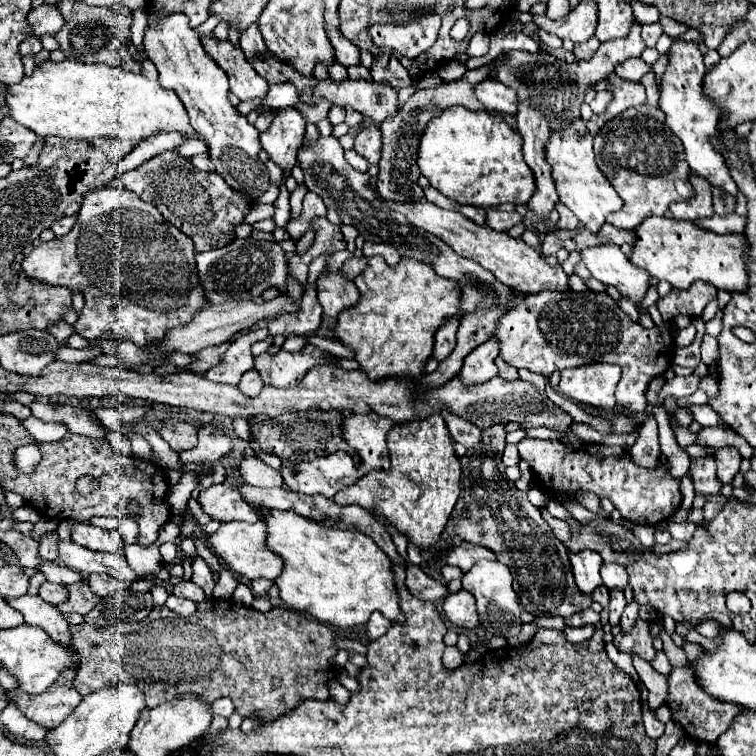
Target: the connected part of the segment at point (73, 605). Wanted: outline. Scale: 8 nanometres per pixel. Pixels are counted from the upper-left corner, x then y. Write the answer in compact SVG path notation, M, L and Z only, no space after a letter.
M86 582L66 586L66 590L68 590L68 598L56 606L62 614L66 614L66 612L88 614L100 602L100 598L96 594L92 594L92 590Z

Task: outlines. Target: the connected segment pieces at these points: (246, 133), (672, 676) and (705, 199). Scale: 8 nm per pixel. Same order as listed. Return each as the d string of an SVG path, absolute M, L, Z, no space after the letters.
M144 8L144 10L146 10L146 16L148 16L148 26L146 26L146 34L144 34L146 58L156 66L158 82L162 84L162 88L174 90L178 94L178 98L186 104L192 128L210 144L210 160L212 160L216 172L218 174L232 174L232 178L238 178L240 176L238 172L248 170L248 172L254 172L250 176L258 178L260 176L260 168L262 168L262 162L260 162L260 166L256 164L258 152L262 150L260 148L260 140L258 140L260 132L244 116L238 116L236 108L230 104L230 100L228 100L228 90L230 88L228 88L226 72L222 72L222 68L202 48L202 42L200 42L196 30L190 28L190 24L188 24L190 20L188 20L186 14L170 14L170 16L158 18L150 8Z
M672 668L672 672L668 674L668 696L664 700L664 706L670 708L672 720L680 722L680 726L690 738L710 744L714 744L718 736L724 734L726 728L730 728L734 716L740 712L736 704L722 704L720 700L714 700L712 696L706 696L706 692L698 690L698 684L696 680L692 680L688 668Z
M690 172L690 182L694 186L694 196L690 200L684 200L684 202L674 202L670 204L670 212L674 214L674 218L678 220L698 220L698 218L706 218L706 216L712 216L712 186L702 178L702 176L696 176Z

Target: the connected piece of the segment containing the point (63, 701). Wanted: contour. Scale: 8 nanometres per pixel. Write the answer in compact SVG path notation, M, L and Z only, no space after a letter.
M62 670L58 680L38 696L26 694L22 692L22 688L8 690L6 696L22 710L28 720L50 730L58 726L82 700L82 696L72 686L74 676L74 670Z

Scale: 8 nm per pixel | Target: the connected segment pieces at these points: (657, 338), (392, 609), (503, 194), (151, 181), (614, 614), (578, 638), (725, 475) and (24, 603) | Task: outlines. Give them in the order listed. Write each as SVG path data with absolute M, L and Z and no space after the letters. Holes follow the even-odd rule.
M696 280L688 290L680 292L680 294L668 294L666 298L658 300L658 310L664 318L664 326L654 326L650 330L638 326L636 322L632 322L618 306L618 302L614 302L608 294L604 292L550 292L550 290L542 290L538 294L530 294L526 296L526 300L522 304L518 304L518 308L512 308L506 316L502 316L502 320L498 322L498 332L494 332L500 340L500 356L514 368L526 368L530 372L542 374L542 376L550 376L552 372L562 372L566 368L576 368L582 364L594 364L594 362L610 362L610 364L618 364L622 368L622 378L616 387L615 399L616 406L620 410L626 410L626 414L638 414L644 412L648 402L646 402L646 390L648 384L656 378L662 376L670 366L672 366L672 350L674 350L674 330L672 330L672 320L676 316L690 316L690 318L698 318L702 314L702 310L706 308L706 304L716 296L716 288L712 284L706 284L704 280Z
M262 506L254 510L268 526L266 546L282 558L284 566L274 584L280 588L280 598L288 608L310 614L338 630L364 626L374 610L382 612L390 622L404 624L394 574L390 572L392 562L370 536L356 530L324 528L294 510L266 512Z
M462 106L446 108L440 116L436 116L426 124L420 136L416 164L420 168L420 174L430 180L430 186L434 186L444 196L448 196L458 204L470 204L478 208L488 208L488 206L494 208L504 202L528 204L536 188L534 176L522 156L520 134L514 132L500 116L494 116L494 114L490 116L488 112L470 112Z
M162 152L154 156L136 170L120 174L120 180L144 202L166 206L166 220L170 220L170 224L178 226L186 236L194 240L196 252L208 252L230 244L234 240L234 228L244 222L244 216L252 206L250 198L230 188L222 176L216 172L200 172L186 158L180 158L174 152ZM176 204L182 204L186 214L178 216Z
M612 588L612 590L610 590L610 624L612 624L612 626L616 626L616 624L620 622L620 616L622 616L624 606L626 606L624 592Z
M580 626L580 628L564 628L564 636L566 640L570 640L572 644L576 642L582 642L582 640L588 640L590 636L594 634L594 628L592 626Z
M720 448L720 450L716 450L714 460L716 460L716 468L718 468L718 472L716 472L718 480L722 484L730 484L732 478L738 474L742 456L738 454L736 448Z
M20 596L10 600L10 606L24 616L24 622L30 626L40 626L54 642L72 648L72 636L64 616L38 596Z

